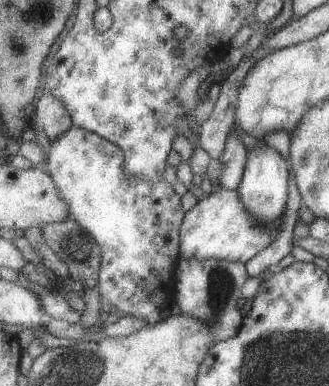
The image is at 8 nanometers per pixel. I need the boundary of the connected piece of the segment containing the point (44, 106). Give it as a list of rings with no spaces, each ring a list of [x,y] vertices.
[[[43,90],[36,108],[32,124],[36,123],[37,129],[44,132],[51,142],[56,142],[75,127],[74,119],[63,100],[51,92]]]

